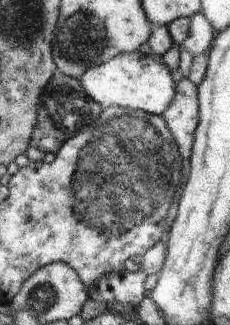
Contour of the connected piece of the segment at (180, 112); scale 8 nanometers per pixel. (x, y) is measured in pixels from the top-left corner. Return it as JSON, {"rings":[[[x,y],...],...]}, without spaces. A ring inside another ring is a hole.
{"rings":[[[184,77],[176,83],[176,94],[162,116],[172,133],[183,161],[183,174],[188,172],[194,133],[199,123],[199,102],[197,86]]]}

